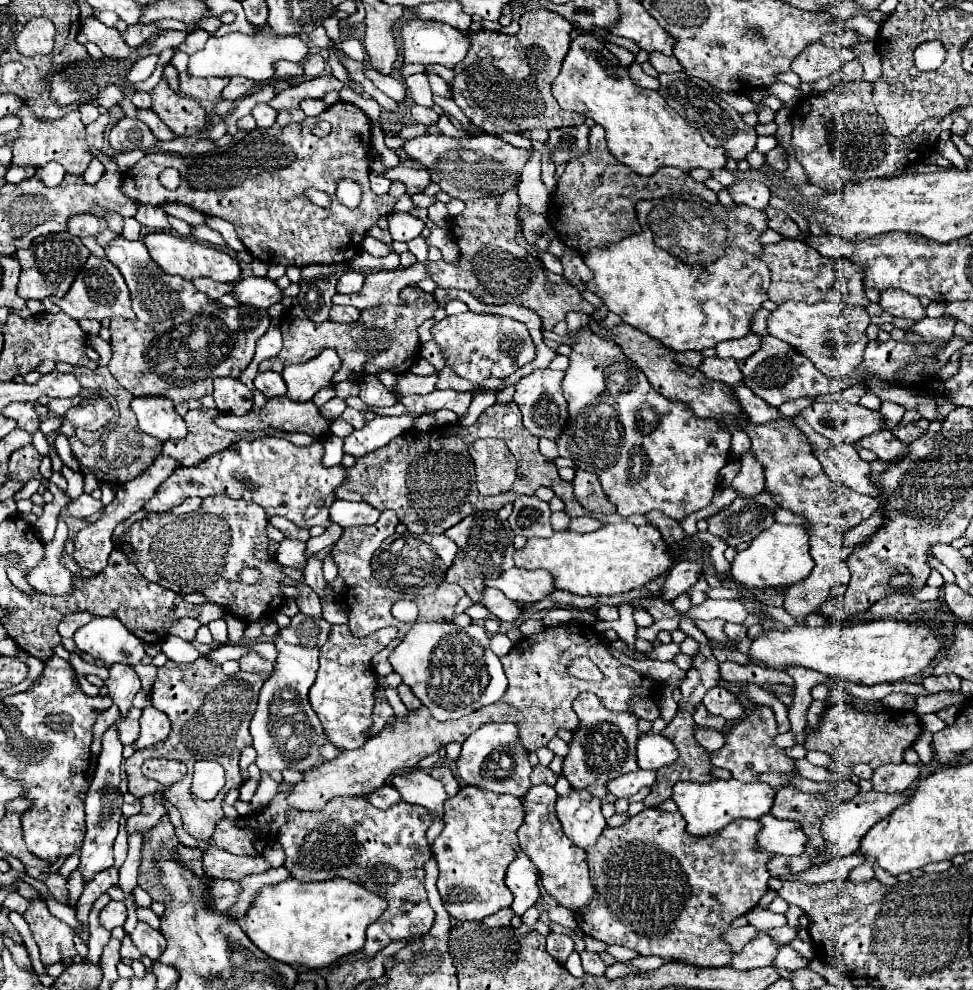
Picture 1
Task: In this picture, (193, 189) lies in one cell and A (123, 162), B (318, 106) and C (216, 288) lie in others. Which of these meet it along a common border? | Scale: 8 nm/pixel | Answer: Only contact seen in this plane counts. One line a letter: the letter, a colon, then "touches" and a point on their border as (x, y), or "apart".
A: touches (134, 165)
B: touches (317, 115)
C: apart

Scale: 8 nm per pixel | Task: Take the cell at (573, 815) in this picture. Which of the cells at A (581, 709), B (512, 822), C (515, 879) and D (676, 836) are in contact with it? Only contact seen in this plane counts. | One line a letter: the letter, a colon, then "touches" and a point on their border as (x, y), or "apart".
A: touches (590, 792)
B: apart
C: apart
D: touches (597, 838)

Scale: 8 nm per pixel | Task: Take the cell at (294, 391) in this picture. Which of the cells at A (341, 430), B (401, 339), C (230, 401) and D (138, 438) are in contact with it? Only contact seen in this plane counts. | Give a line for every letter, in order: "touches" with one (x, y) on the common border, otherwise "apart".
A: apart
B: touches (315, 357)
C: apart
D: apart

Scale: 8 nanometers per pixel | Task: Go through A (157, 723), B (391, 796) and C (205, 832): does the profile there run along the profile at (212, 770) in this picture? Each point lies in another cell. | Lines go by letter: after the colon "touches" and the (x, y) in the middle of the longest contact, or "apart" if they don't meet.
A: apart
B: apart
C: touches (200, 798)

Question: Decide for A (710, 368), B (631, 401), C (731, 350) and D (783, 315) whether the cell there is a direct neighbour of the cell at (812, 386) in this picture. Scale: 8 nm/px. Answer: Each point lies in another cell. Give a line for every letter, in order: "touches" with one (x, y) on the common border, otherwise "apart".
A: touches (740, 371)
B: apart
C: touches (754, 353)
D: touches (799, 353)

